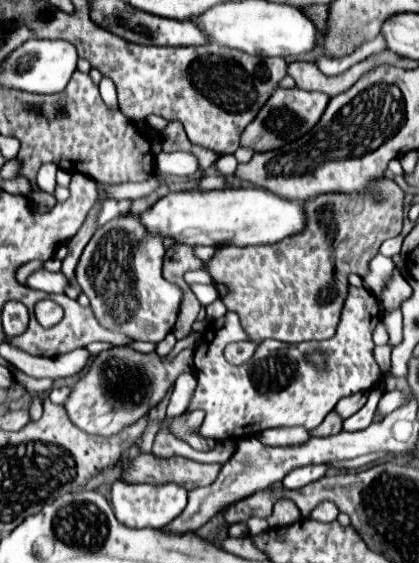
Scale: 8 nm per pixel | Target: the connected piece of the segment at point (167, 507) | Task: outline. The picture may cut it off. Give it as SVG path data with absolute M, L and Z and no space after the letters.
M117 480L111 486L111 504L115 516L121 524L131 528L163 528L167 526L179 512L183 512L187 504L187 490L177 484L125 484L125 480Z

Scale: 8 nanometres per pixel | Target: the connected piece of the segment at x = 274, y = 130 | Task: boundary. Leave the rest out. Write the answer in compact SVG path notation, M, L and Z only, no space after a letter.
M277 88L267 100L267 104L259 110L257 118L245 128L241 136L241 146L247 146L255 152L265 152L265 150L281 148L283 144L301 138L317 124L323 110L327 108L327 102L329 98L321 92L305 92L299 88L291 88L291 90Z

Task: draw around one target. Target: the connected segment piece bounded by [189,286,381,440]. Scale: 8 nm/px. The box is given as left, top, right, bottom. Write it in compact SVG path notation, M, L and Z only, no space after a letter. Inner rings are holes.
M349 286L349 294L343 304L343 316L333 338L299 344L263 340L249 362L231 366L223 358L223 348L229 342L245 340L247 336L239 324L239 316L235 312L227 312L209 328L209 334L195 348L193 356L197 390L189 410L205 410L201 436L213 440L239 440L247 438L249 428L255 428L255 424L261 424L261 430L277 426L303 426L307 430L317 428L341 398L361 390L367 392L379 382L381 370L373 358L375 344L371 338L379 320L381 310L377 298L371 296L371 292L367 292L363 286ZM313 352L323 354L325 370L319 370L309 362Z

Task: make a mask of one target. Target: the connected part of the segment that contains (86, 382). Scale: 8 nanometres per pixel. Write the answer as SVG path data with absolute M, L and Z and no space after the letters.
M111 348L109 352L101 352L91 362L87 374L73 386L73 392L65 402L67 414L77 428L89 434L117 434L121 428L137 422L155 408L173 386L175 378L187 370L191 370L191 350L183 350L171 362L161 362L155 352L141 354L131 348Z

